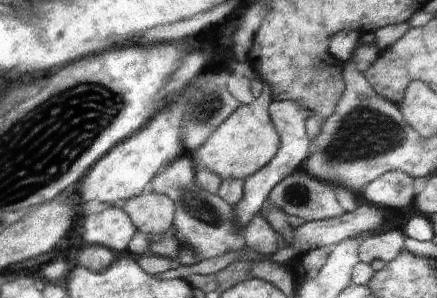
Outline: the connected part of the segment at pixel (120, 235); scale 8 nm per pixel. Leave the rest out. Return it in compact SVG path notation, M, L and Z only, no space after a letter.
M114 206L106 208L84 220L84 240L90 245L104 246L120 254L128 250L128 244L136 234L134 225L124 210Z

